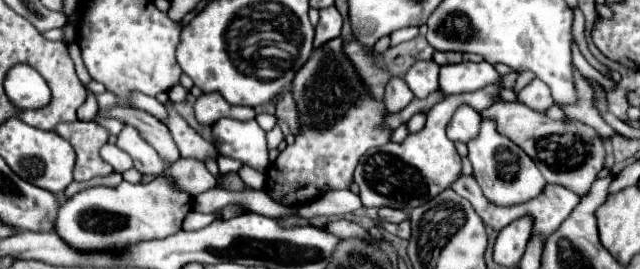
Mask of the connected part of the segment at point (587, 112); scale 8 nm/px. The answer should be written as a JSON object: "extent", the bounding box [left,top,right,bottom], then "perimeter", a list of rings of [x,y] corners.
{"extent":[560,65,617,138],"perimeter":[[[574,65],[573,80],[578,101],[573,105],[560,106],[568,119],[594,128],[601,137],[608,138],[615,135],[617,132],[604,121],[599,110],[593,105],[593,91]]]}

